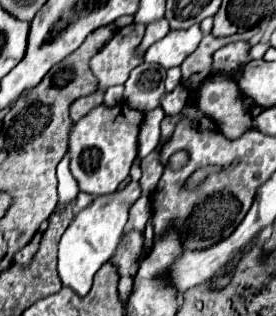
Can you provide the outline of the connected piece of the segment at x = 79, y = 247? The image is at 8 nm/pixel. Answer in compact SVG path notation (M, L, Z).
M131 180L125 188L93 198L93 202L71 220L59 242L59 276L63 286L73 288L79 296L85 296L89 292L95 272L101 268L101 264L105 264L105 260L115 254L125 232L129 206L139 198L139 194L139 184Z

